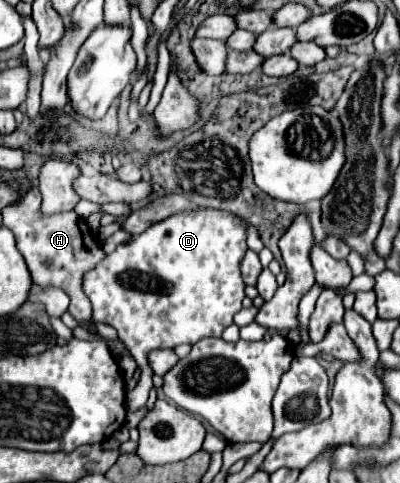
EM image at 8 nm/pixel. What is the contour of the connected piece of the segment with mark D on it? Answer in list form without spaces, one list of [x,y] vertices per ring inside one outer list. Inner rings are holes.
[[[197,207],[195,211],[175,213],[143,233],[133,235],[93,271],[85,273],[83,289],[93,305],[93,321],[113,325],[141,369],[139,385],[127,393],[127,409],[139,409],[147,403],[153,387],[153,369],[149,367],[149,353],[153,349],[175,349],[181,343],[193,345],[203,337],[221,337],[223,329],[233,323],[233,315],[241,309],[245,297],[245,283],[241,277],[241,261],[245,253],[247,227],[237,215],[221,209]]]

